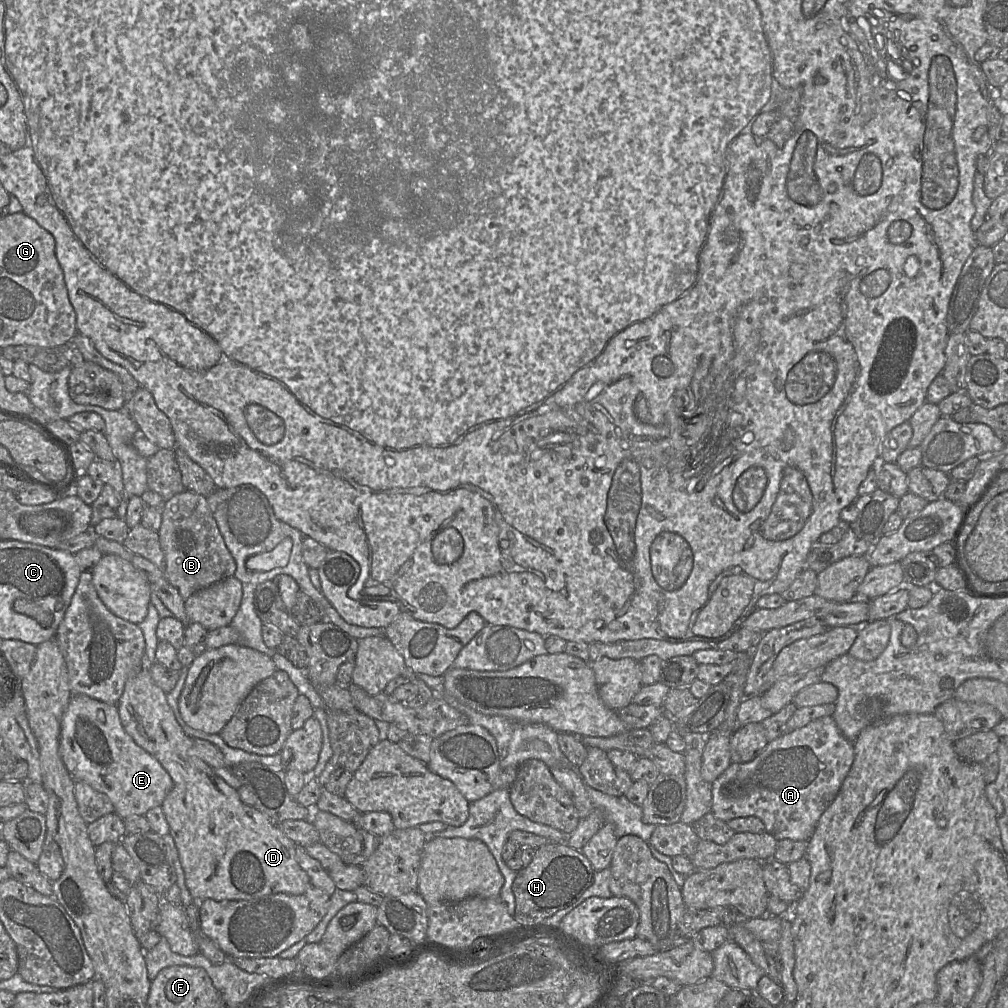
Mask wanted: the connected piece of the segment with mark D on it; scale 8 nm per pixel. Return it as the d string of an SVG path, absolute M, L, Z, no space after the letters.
M149 666L127 680L117 708L125 731L160 762L173 781L173 788L161 808L178 850L186 886L195 901L258 900L277 893L301 895L312 886L310 877L296 861L297 844L267 816L255 807L244 804L237 790L194 754L192 739L196 738L186 735L177 722L168 704L167 694L153 682Z

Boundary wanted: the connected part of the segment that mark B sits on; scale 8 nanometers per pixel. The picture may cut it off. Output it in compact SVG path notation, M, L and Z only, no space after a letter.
M185 490L165 502L158 530L165 555L165 578L184 600L195 592L234 575L236 563L227 548L207 498Z

